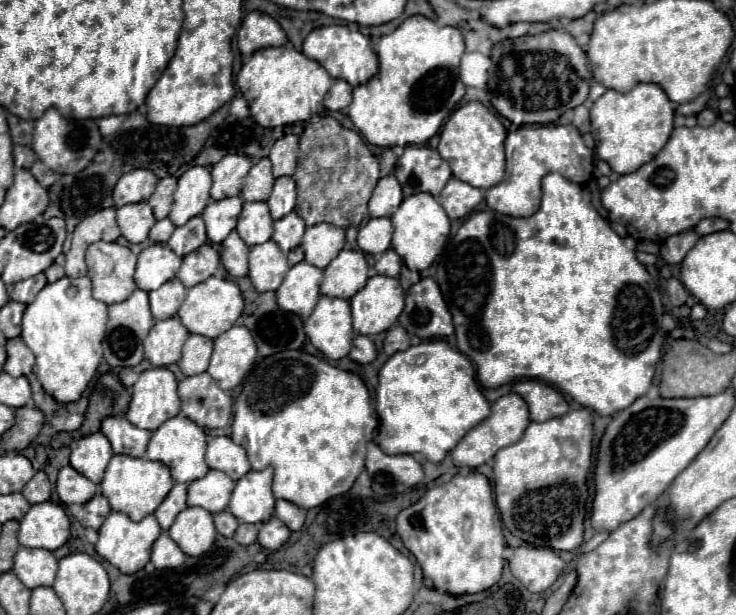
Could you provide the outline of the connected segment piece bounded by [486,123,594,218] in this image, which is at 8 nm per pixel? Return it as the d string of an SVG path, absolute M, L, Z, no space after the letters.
M526 124L506 138L506 176L500 184L486 190L486 204L490 210L512 216L530 218L540 206L540 182L546 174L558 172L566 180L586 184L592 178L594 154L582 142L580 132L572 124Z

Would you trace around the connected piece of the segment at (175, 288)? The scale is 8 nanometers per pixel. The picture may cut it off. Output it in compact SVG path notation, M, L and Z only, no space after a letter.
M172 278L170 282L162 284L158 290L150 292L150 308L152 308L152 316L156 320L166 320L172 318L180 304L186 298L186 288L178 278Z

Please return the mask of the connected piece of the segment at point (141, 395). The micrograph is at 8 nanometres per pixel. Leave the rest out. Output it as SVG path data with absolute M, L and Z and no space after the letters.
M168 368L144 370L132 386L132 400L126 420L144 430L156 430L166 420L178 416L180 400L176 394L176 378Z

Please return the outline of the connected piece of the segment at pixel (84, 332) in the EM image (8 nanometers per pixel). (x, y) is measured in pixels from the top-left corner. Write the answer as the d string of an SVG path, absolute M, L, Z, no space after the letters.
M60 278L58 282L46 284L38 298L26 308L22 318L22 340L36 356L36 378L40 380L42 388L62 404L80 400L82 392L86 390L88 382L94 378L100 362L102 362L102 338L106 338L106 320L108 320L108 306L104 302L94 300L90 278Z

